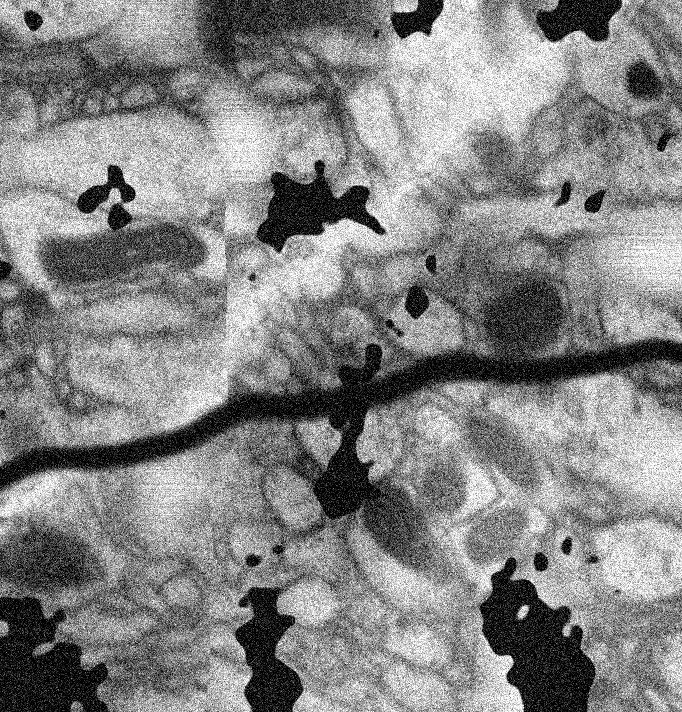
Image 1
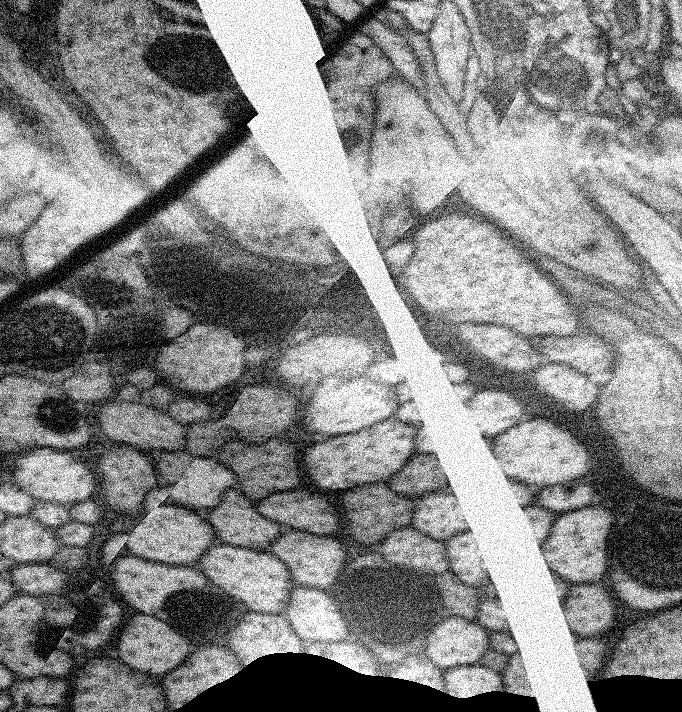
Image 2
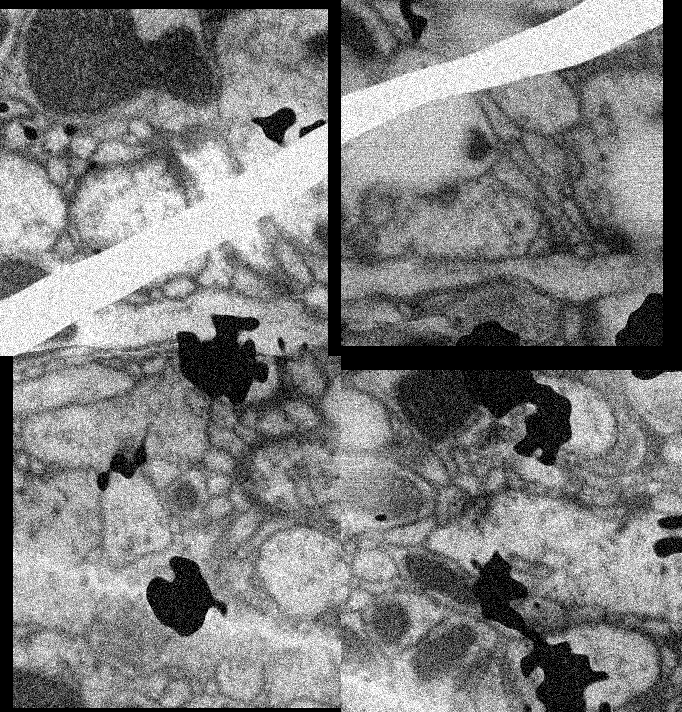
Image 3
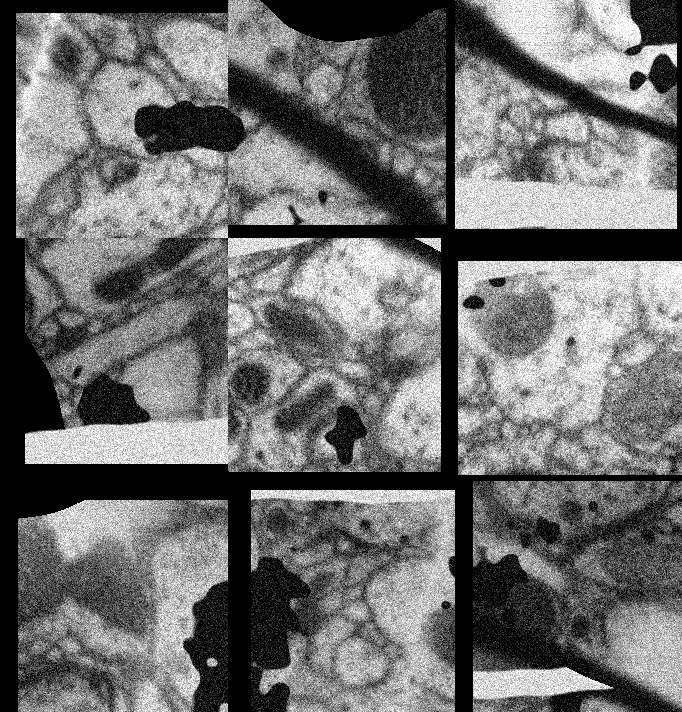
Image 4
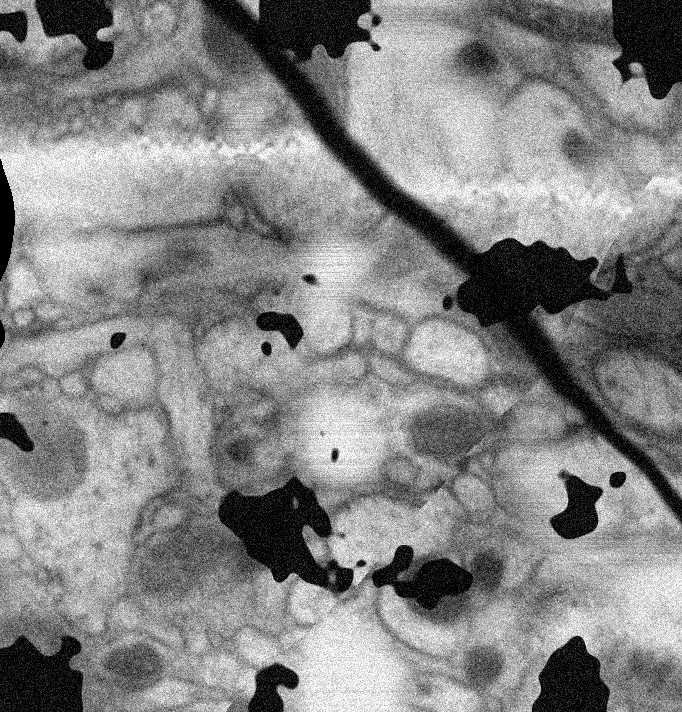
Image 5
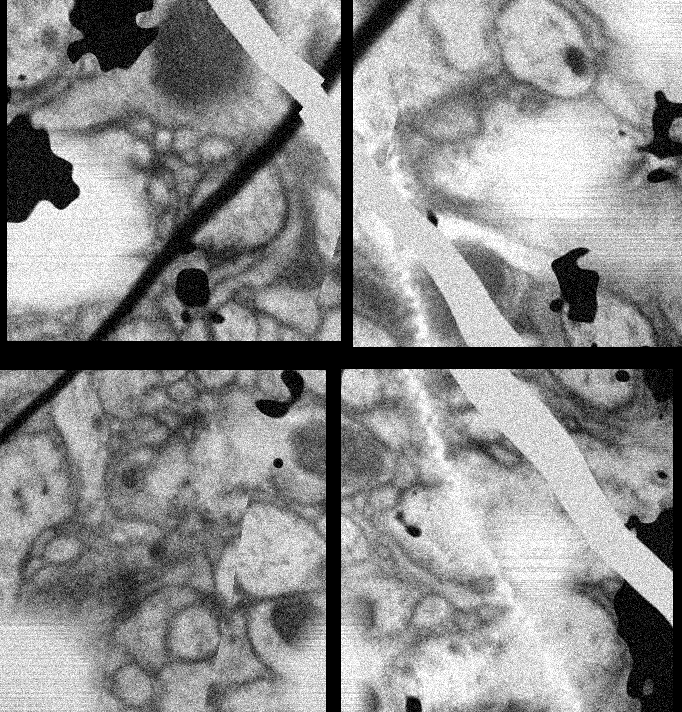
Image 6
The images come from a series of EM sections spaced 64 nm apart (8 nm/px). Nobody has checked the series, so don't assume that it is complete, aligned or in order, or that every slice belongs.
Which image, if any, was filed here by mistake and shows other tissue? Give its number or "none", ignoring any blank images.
2

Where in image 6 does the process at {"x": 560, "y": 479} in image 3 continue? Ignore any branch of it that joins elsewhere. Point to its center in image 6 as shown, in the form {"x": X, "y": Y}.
{"x": 483, "y": 426}

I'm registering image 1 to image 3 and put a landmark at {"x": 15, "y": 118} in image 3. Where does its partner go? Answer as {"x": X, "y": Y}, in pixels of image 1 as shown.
{"x": 180, "y": 69}

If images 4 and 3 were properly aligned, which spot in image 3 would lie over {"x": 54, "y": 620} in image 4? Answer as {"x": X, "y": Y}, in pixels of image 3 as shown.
{"x": 128, "y": 104}

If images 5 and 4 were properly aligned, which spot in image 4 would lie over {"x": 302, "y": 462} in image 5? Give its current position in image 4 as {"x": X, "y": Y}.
{"x": 342, "y": 531}

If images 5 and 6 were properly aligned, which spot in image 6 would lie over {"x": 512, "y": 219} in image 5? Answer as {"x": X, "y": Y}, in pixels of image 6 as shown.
{"x": 497, "y": 129}

